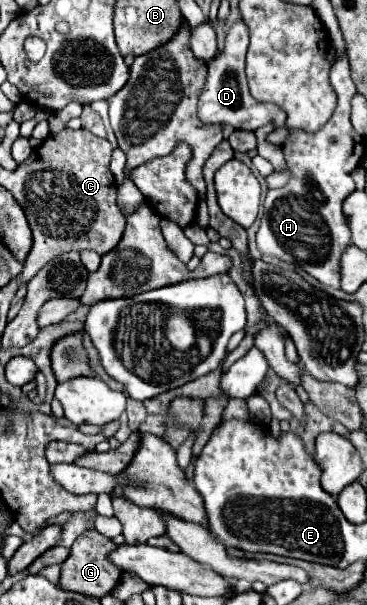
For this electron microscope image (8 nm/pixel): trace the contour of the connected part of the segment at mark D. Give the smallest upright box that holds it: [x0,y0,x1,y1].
[198,20,286,130]

